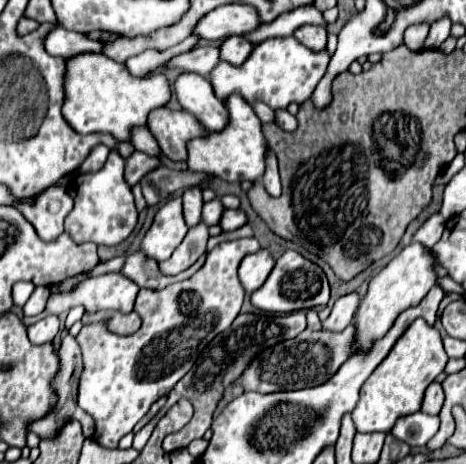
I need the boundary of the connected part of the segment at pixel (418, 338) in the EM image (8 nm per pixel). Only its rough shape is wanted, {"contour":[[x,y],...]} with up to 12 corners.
{"contour":[[415,319],[363,383],[359,433],[421,409],[443,371],[441,335]]}

